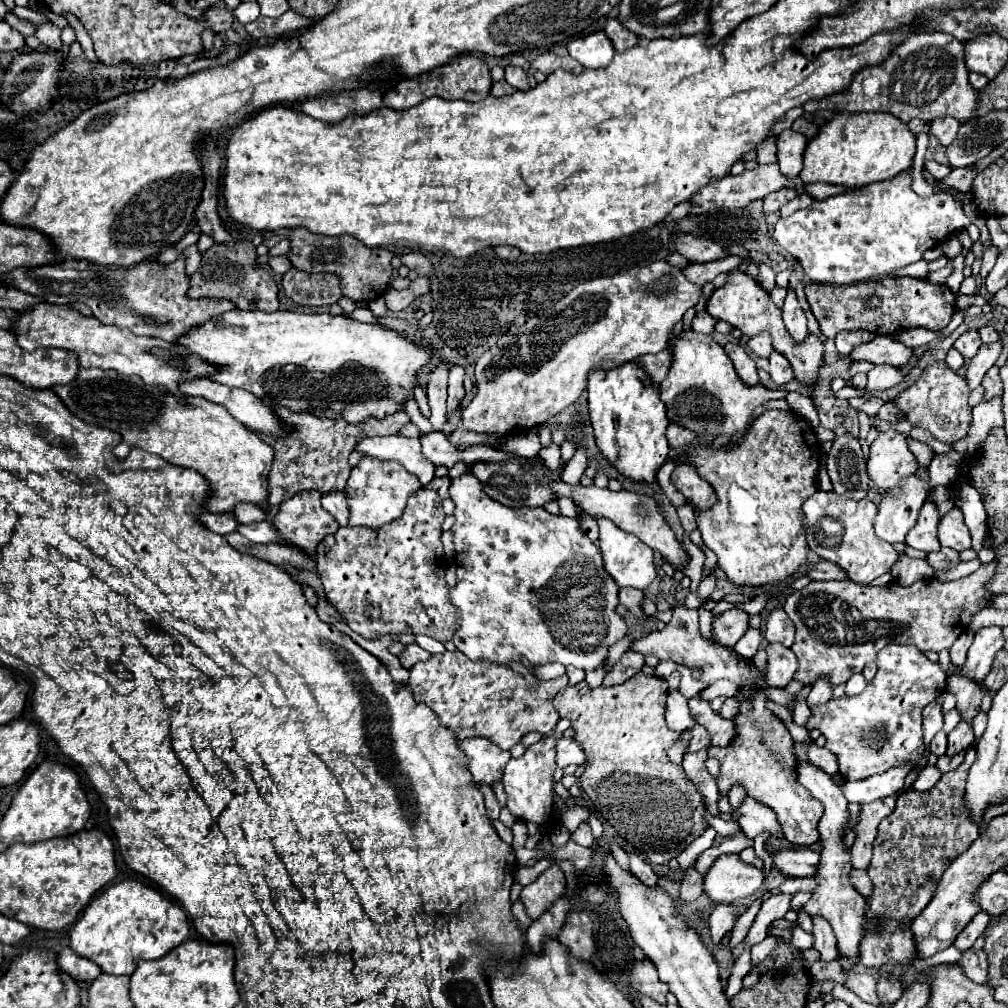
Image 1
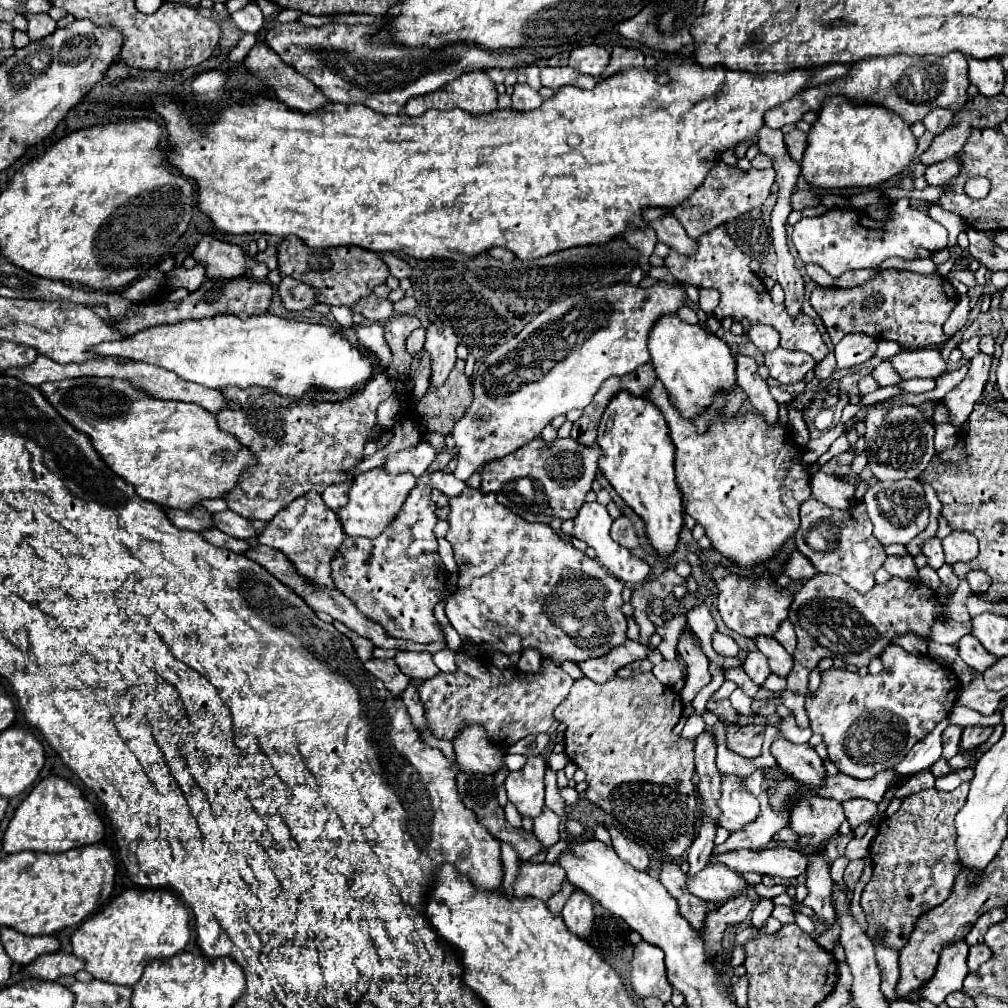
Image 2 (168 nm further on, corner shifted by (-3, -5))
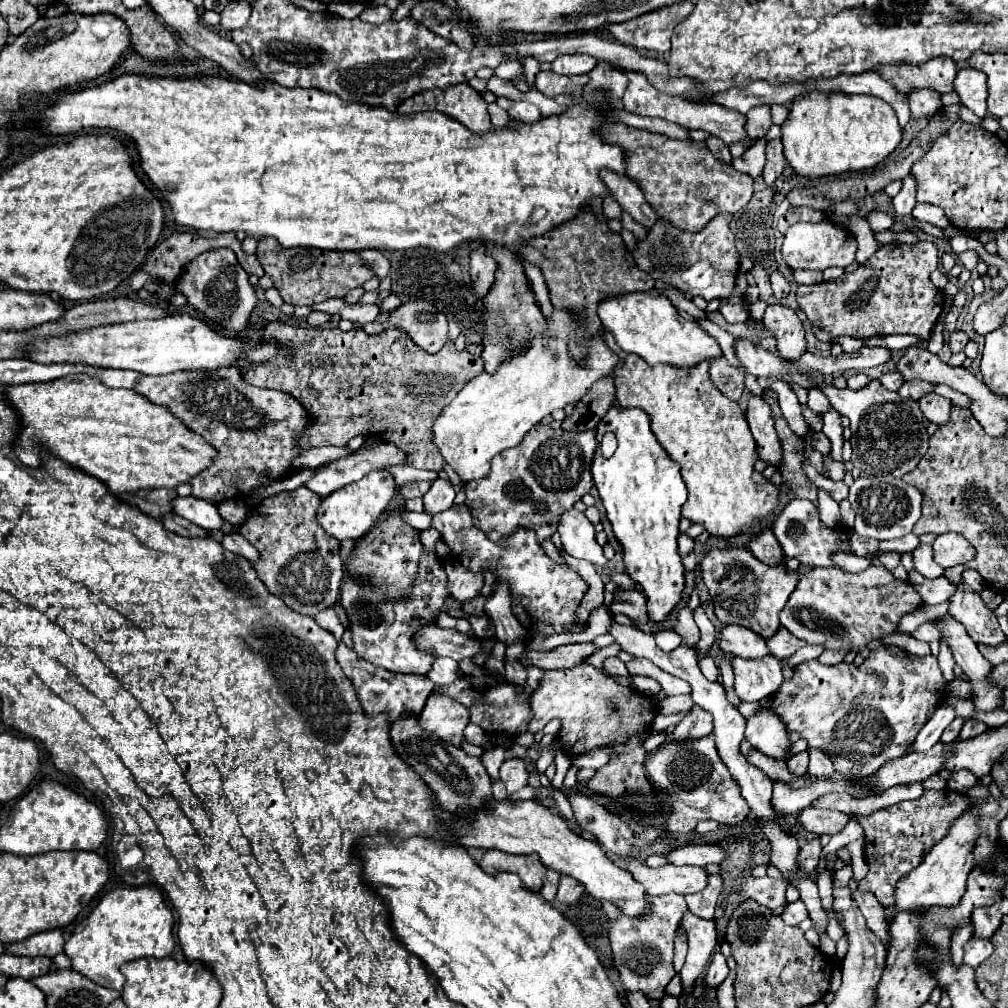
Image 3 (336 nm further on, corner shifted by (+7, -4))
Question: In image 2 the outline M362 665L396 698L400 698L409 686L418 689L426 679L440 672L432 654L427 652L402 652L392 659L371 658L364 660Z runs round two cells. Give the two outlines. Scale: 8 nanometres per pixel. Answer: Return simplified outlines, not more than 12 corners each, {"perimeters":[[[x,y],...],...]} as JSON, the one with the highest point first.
{"perimeters":[[[402,652],[396,667],[423,682],[440,672],[432,654]],[[368,659],[364,670],[396,698],[422,679],[409,678],[395,660]]]}

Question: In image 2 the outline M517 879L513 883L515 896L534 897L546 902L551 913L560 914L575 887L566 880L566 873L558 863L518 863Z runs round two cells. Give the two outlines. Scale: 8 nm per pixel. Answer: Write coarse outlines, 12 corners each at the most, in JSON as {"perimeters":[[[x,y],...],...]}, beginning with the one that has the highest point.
{"perimeters":[[[518,863],[515,896],[547,902],[566,880],[558,863]],[[569,880],[546,902],[551,913],[560,914],[575,887]]]}

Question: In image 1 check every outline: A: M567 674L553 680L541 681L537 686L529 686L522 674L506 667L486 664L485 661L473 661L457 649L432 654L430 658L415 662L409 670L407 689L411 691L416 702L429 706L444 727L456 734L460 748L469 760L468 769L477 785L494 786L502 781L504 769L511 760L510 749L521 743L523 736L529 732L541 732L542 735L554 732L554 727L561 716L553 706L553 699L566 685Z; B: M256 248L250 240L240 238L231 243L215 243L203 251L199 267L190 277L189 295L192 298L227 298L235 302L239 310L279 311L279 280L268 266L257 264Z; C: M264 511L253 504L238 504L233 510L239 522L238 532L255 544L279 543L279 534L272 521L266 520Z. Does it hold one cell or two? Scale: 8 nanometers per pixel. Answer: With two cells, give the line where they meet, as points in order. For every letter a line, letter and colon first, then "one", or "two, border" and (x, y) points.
A: two, border (459, 741), (474, 736), (487, 737), (502, 749), (509, 751)
B: one
C: two, border (266, 520), (252, 523), (239, 524)

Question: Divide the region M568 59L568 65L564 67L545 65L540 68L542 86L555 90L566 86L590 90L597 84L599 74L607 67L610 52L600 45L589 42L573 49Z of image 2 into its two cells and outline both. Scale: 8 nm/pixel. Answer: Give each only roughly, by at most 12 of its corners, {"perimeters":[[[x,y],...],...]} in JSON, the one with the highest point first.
{"perimeters":[[[589,42],[573,49],[568,66],[598,78],[608,49]],[[568,65],[541,67],[542,86],[590,90],[598,82]]]}

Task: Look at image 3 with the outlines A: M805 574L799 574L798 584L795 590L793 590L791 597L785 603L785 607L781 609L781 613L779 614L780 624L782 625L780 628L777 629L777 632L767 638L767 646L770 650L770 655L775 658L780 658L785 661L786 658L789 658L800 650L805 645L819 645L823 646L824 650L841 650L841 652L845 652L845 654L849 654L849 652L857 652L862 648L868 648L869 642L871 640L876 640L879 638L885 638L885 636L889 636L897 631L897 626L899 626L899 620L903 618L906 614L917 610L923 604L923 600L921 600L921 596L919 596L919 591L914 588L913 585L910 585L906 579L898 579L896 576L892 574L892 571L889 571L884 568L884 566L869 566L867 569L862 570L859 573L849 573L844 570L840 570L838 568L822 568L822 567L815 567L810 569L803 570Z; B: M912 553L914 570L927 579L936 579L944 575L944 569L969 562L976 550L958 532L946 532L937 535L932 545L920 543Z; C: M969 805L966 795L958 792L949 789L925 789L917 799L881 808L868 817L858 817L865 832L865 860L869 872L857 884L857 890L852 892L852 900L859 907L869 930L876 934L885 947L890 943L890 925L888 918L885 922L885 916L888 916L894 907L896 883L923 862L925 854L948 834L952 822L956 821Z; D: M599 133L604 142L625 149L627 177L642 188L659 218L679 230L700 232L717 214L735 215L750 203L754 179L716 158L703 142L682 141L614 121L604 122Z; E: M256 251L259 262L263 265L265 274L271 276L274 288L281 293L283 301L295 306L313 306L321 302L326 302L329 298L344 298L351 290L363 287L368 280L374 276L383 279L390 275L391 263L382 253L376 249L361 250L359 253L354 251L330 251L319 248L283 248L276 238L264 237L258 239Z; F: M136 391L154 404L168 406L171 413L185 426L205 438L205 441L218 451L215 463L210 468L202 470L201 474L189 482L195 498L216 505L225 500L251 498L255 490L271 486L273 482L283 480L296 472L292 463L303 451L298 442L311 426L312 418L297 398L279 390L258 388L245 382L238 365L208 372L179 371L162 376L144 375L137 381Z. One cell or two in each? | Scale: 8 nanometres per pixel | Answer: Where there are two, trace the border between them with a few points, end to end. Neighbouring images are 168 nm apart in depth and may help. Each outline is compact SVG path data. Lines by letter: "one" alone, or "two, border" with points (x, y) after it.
A: two, border (782, 624), (794, 635), (806, 644)
B: two, border (932, 545), (933, 560), (943, 569)
C: two, border (857, 889), (870, 891), (888, 912)
D: one
E: two, border (359, 253), (360, 258), (374, 275)
F: one

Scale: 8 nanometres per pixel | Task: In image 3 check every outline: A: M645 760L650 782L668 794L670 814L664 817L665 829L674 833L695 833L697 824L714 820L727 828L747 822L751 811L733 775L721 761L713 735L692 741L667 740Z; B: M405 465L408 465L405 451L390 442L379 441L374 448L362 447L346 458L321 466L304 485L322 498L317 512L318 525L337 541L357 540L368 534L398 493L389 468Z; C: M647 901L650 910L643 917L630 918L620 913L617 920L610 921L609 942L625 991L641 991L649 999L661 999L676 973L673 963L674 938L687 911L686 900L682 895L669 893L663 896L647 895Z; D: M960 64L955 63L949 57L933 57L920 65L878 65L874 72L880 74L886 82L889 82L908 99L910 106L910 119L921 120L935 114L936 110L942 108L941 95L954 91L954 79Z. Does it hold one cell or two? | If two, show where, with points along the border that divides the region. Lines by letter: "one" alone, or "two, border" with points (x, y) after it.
A: one
B: two, border (388, 469), (382, 468), (370, 471), (359, 479), (335, 489), (322, 499)
C: one
D: two, border (940, 95), (933, 89), (921, 88), (916, 89), (907, 98)

